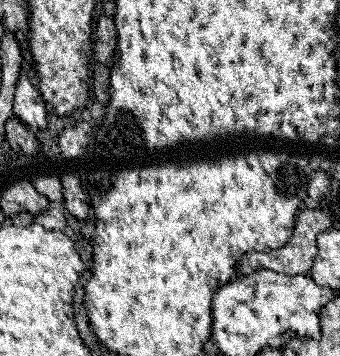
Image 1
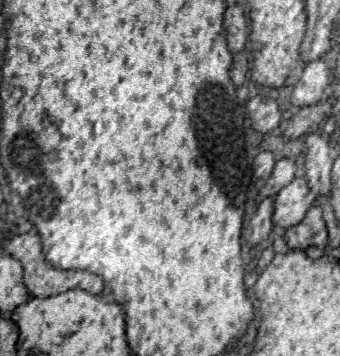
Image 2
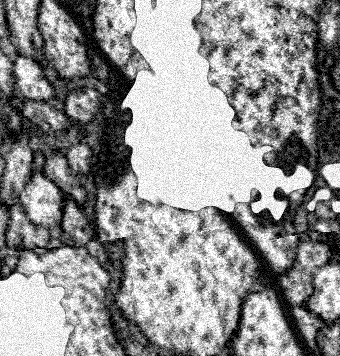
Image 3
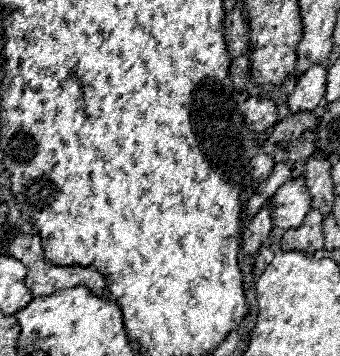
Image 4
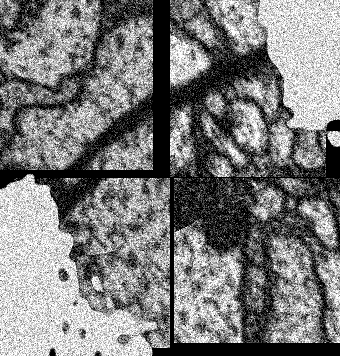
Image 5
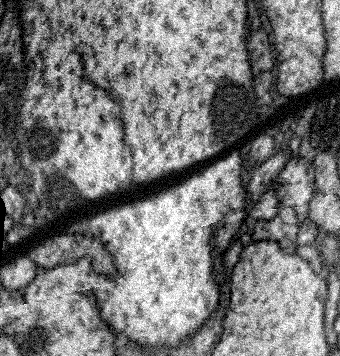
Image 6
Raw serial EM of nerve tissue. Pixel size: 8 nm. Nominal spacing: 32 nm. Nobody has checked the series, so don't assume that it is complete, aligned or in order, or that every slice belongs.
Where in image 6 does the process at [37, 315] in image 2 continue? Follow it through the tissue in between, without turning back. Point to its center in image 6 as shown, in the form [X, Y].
[58, 330]

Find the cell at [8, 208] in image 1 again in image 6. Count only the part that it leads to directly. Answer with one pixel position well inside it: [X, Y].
[283, 229]

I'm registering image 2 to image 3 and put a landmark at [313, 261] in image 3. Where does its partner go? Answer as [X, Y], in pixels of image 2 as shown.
[25, 254]

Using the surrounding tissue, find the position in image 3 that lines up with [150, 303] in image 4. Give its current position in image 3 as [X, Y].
[214, 294]

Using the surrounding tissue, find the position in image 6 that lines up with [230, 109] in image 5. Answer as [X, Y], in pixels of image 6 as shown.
[281, 198]

